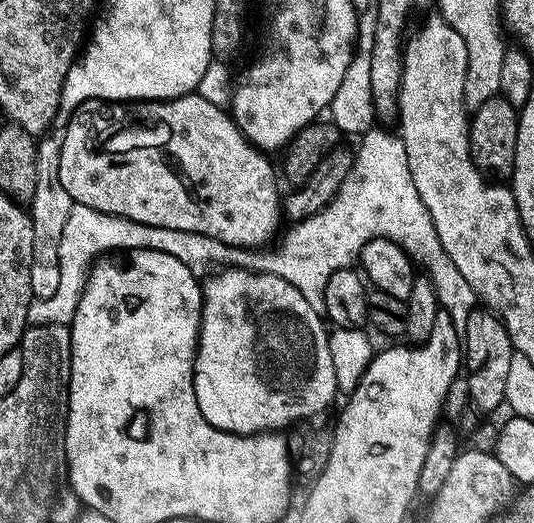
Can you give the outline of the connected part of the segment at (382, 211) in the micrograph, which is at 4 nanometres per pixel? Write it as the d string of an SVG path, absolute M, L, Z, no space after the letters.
M372 126L357 140L359 143L358 147L356 146L354 164L334 200L320 213L297 220L287 229L286 236L284 231L277 242L265 249L229 247L224 245L224 241L216 241L200 233L144 225L143 222L132 221L131 218L100 213L86 205L71 204L68 220L64 223L60 237L59 288L51 297L34 299L31 302L27 311L29 324L68 325L75 317L90 269L99 257L138 249L176 257L176 261L184 261L184 265L188 265L188 269L198 277L205 276L213 263L218 269L240 267L243 271L275 275L288 281L288 285L295 287L304 297L304 301L312 305L314 311L322 313L324 285L328 285L328 277L345 267L353 268L359 262L361 250L368 241L386 238L402 247L421 270L422 267L426 270L423 271L425 278L429 279L436 289L439 308L446 311L448 317L452 317L452 325L456 325L460 333L465 332L468 317L476 310L476 296L472 285L468 285L468 281L460 277L460 269L452 265L452 257L444 253L444 245L440 245L440 237L436 237L436 225L432 225L432 217L424 201L420 201L420 193L416 193L401 134L393 130L381 131L379 127Z

